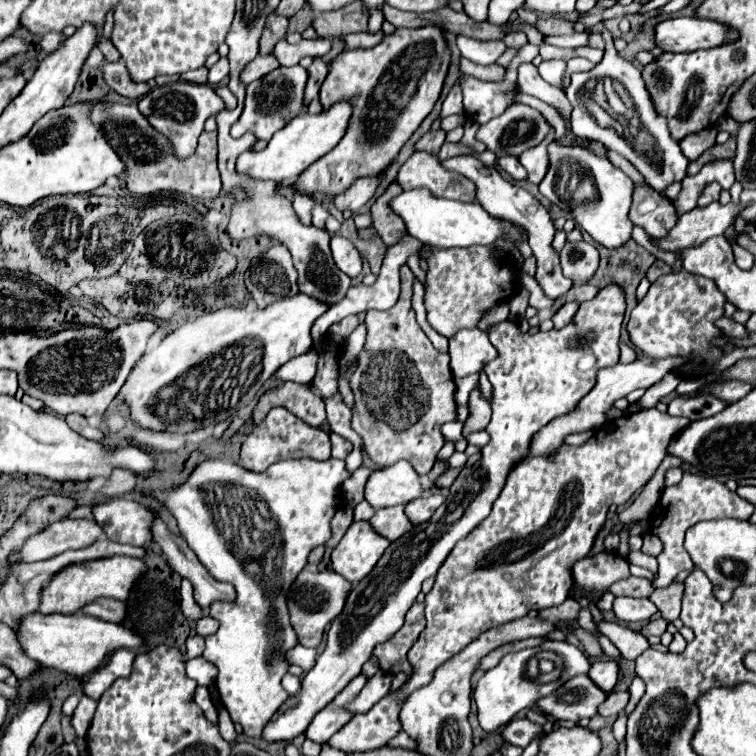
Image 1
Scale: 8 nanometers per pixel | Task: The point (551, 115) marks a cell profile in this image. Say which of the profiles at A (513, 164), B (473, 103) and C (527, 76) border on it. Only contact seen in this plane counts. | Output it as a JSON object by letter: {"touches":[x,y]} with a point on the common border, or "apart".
{"A":"apart","B":{"touches":[513,95]},"C":{"touches":[543,101]}}

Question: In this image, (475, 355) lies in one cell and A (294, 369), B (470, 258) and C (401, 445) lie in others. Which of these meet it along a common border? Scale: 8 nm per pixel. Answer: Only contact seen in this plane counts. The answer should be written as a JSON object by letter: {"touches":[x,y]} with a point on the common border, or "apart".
{"A":"apart","B":{"touches":[462,327]},"C":{"touches":[450,366]}}

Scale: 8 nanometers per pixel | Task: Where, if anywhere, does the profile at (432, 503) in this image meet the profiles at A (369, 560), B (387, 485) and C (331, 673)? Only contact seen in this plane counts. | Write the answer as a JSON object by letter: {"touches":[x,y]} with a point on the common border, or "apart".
{"A":"apart","B":{"touches":[416,498]},"C":{"touches":[432,514]}}

